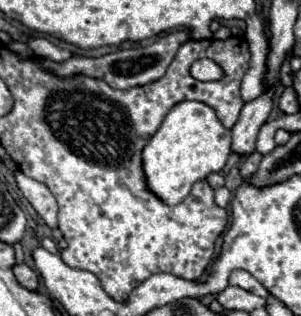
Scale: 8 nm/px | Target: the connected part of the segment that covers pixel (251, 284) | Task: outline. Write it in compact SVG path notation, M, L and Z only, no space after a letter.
M242 269L232 271L232 275L230 275L230 285L242 287L242 289L246 289L246 291L252 291L252 293L260 295L260 297L268 297L268 291L266 291L248 271L242 271Z

